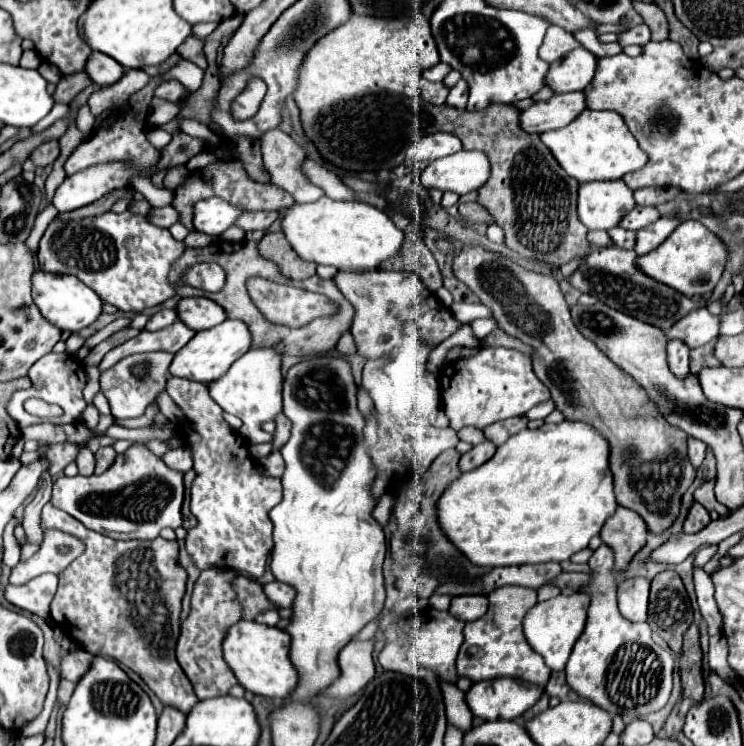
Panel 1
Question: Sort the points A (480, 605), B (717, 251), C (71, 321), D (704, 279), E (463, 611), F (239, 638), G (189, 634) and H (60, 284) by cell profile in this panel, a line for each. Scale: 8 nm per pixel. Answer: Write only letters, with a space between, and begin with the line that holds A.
A E
B D
C H
F
G

